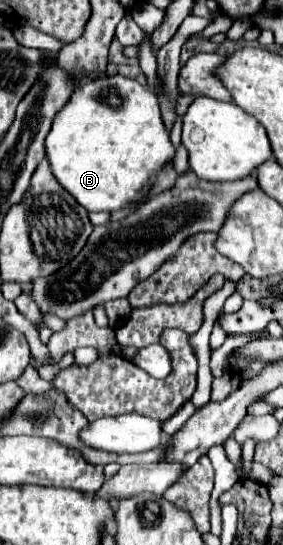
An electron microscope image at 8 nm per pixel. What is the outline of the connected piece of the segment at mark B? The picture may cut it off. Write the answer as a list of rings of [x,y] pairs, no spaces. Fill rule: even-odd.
[[[101,74],[89,82],[83,82],[65,106],[57,112],[53,126],[45,140],[45,152],[53,176],[57,182],[87,210],[87,212],[115,212],[141,200],[157,172],[173,158],[175,150],[169,140],[169,132],[161,122],[157,98],[149,88],[143,88],[137,80],[121,74]]]

